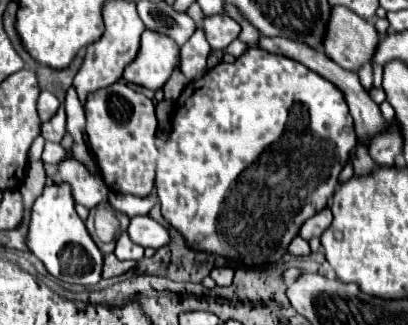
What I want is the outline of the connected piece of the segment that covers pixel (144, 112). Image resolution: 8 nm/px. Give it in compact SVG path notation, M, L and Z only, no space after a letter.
M115 82L113 86L97 90L97 94L89 96L85 114L89 142L107 188L113 192L147 198L153 192L157 160L157 118L153 102L147 96L131 90L125 82Z

